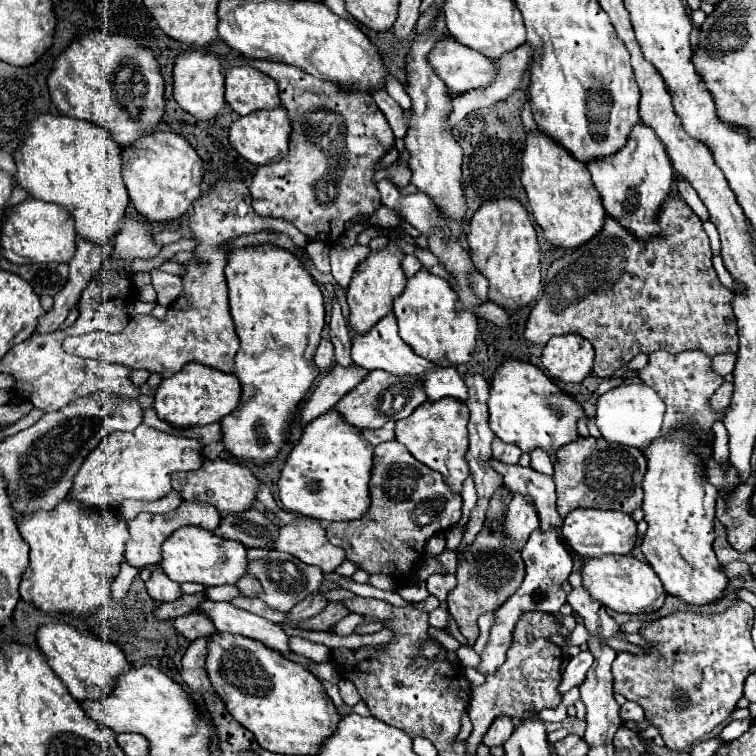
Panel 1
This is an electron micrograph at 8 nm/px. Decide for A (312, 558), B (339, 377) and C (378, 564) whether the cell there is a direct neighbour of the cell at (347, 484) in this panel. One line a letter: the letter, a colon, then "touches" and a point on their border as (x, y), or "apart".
A: touches (311, 518)
B: touches (318, 415)
C: touches (369, 494)

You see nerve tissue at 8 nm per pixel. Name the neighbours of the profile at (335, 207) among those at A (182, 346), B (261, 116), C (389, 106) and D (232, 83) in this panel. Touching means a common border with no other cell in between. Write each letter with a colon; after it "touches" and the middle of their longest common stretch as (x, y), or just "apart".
A: touches (275, 217)
B: touches (288, 139)
C: touches (382, 113)
D: touches (262, 72)

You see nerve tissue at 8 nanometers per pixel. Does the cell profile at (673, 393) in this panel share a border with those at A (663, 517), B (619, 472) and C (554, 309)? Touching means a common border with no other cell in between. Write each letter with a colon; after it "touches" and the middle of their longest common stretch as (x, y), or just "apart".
A: touches (671, 432)
B: apart
C: touches (681, 352)

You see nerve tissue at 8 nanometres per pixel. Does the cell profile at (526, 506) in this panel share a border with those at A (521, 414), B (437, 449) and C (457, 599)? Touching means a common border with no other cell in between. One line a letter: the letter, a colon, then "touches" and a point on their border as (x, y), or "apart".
A: apart
B: apart
C: touches (505, 534)

